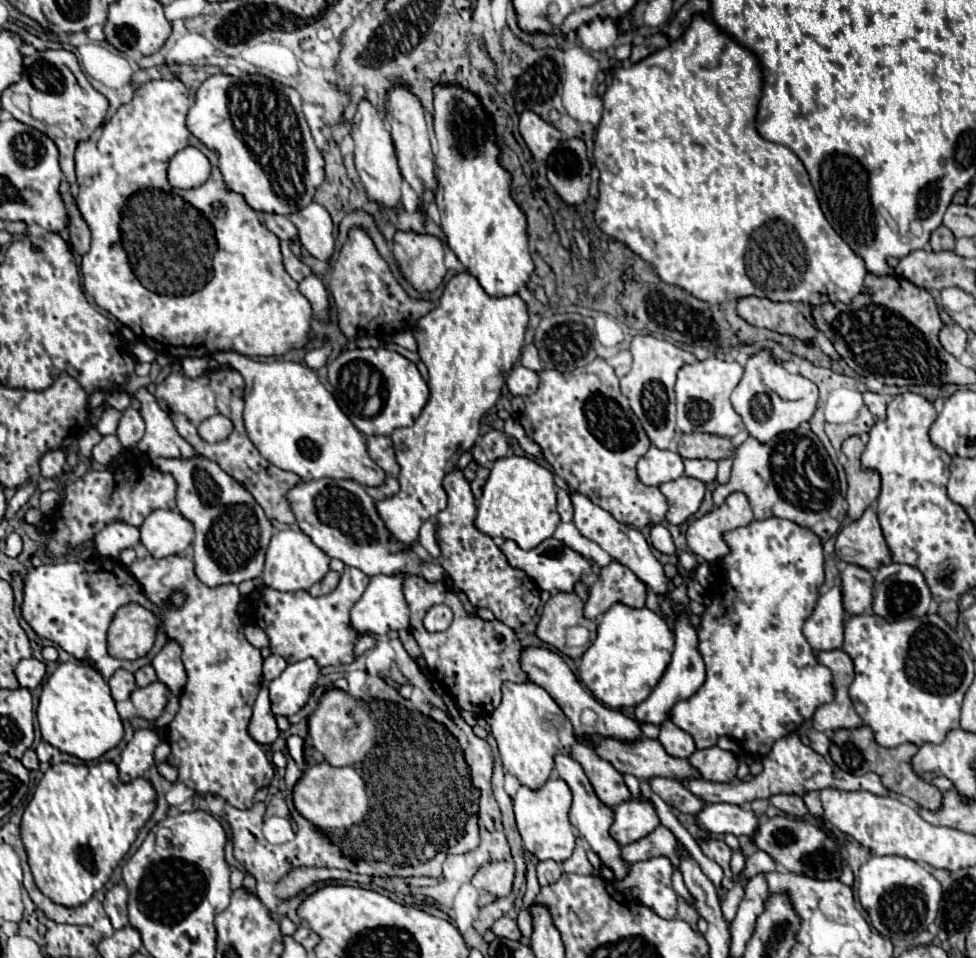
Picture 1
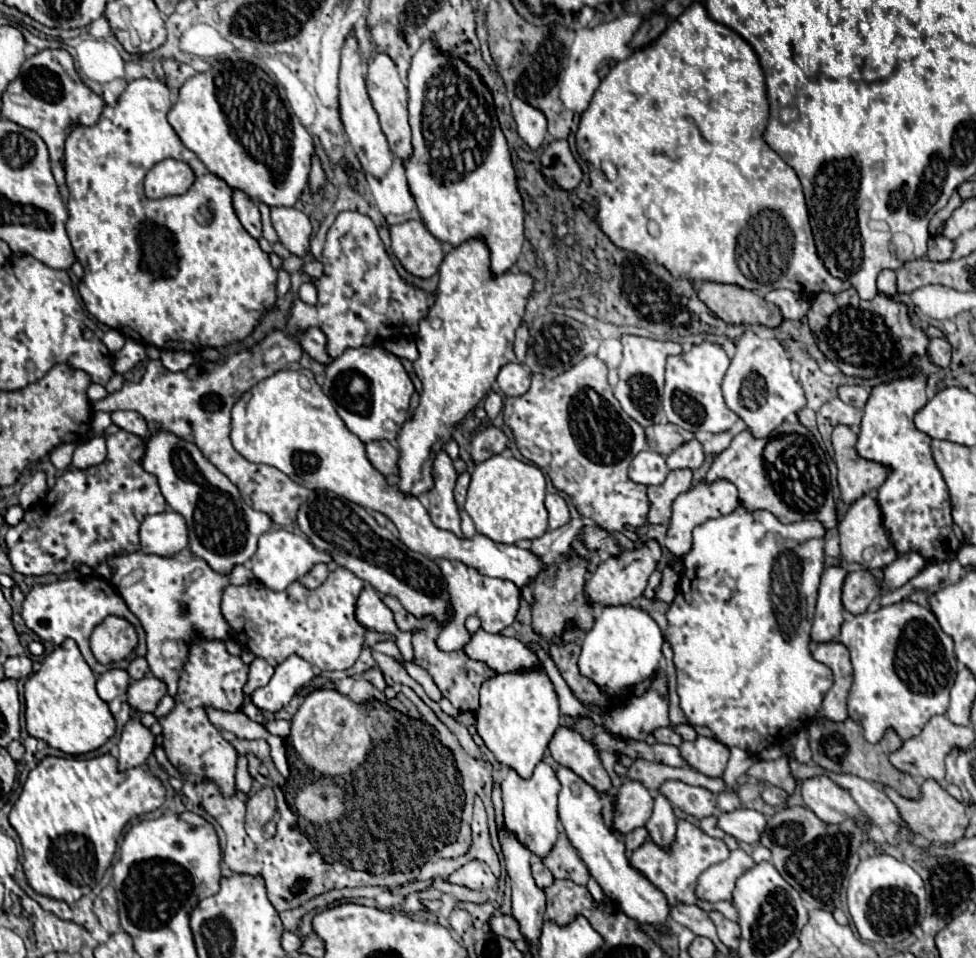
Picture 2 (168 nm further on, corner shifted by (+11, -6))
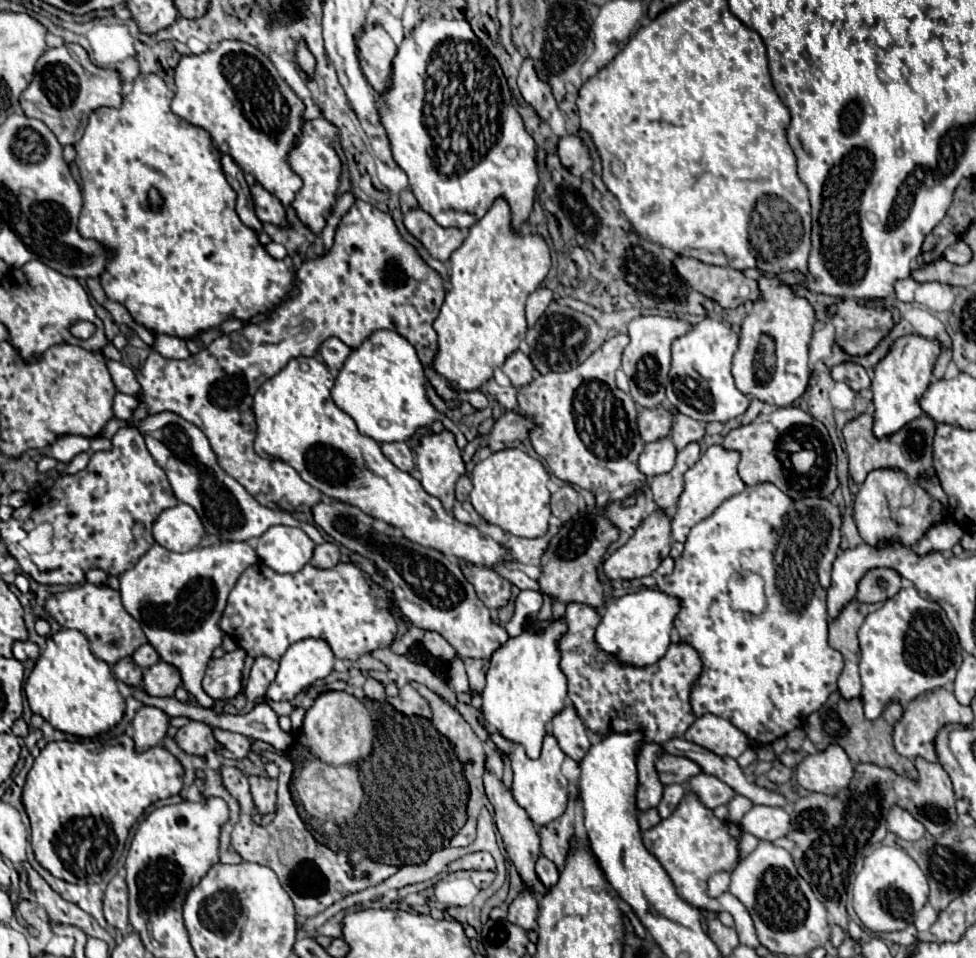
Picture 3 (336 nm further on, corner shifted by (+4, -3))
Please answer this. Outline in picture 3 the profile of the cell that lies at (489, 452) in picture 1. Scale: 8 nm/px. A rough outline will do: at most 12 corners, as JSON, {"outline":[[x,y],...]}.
{"outline":[[518,412],[494,422],[488,438],[492,452],[518,448],[534,422]]}

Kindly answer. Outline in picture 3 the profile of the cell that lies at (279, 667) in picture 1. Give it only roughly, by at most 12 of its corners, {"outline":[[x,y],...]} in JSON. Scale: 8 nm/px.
{"outline":[[268,656],[254,660],[246,684],[248,702],[266,696],[278,672]]}

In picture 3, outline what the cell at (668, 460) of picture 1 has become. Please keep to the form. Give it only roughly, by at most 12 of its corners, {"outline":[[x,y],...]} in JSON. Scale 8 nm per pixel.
{"outline":[[670,436],[644,446],[638,468],[650,476],[674,468]]}

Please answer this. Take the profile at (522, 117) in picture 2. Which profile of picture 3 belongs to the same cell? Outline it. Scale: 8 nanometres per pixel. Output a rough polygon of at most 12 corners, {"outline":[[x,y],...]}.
{"outline":[[530,56],[522,60],[518,88],[546,120],[556,108],[550,84],[538,78]]}

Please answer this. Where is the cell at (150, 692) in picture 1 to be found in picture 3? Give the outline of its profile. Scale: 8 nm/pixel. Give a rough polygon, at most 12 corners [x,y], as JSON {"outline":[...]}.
{"outline":[[158,660],[144,670],[142,688],[152,696],[174,696],[178,668]]}

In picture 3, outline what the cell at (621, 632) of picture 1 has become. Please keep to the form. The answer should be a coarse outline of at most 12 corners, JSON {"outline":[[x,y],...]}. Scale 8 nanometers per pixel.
{"outline":[[644,588],[606,606],[596,630],[620,662],[660,660],[680,600]]}

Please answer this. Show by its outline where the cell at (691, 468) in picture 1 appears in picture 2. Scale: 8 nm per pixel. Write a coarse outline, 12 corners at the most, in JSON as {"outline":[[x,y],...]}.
{"outline":[[697,439],[667,455],[669,469],[699,469],[705,461]]}

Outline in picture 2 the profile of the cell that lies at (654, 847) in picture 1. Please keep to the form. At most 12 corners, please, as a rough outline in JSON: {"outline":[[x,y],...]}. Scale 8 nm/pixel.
{"outline":[[643,827],[625,835],[627,853],[635,851],[647,841]]}

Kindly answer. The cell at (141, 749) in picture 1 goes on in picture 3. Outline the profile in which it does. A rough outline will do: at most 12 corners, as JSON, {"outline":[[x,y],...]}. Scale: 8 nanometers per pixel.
{"outline":[[142,706],[132,720],[136,750],[158,746],[170,716]]}

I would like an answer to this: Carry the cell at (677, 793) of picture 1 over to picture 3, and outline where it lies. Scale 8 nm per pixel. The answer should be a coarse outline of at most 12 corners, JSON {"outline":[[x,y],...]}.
{"outline":[[694,776],[690,790],[708,808],[728,804],[736,792],[716,776]]}

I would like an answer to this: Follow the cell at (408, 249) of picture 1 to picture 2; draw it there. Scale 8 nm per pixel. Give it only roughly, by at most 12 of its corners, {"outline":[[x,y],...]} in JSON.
{"outline":[[421,221],[389,227],[403,269],[429,279],[443,261],[441,243]]}

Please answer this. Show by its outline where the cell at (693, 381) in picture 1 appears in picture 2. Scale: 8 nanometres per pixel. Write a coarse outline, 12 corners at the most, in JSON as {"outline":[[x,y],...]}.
{"outline":[[723,347],[669,357],[663,409],[691,433],[729,431]]}

